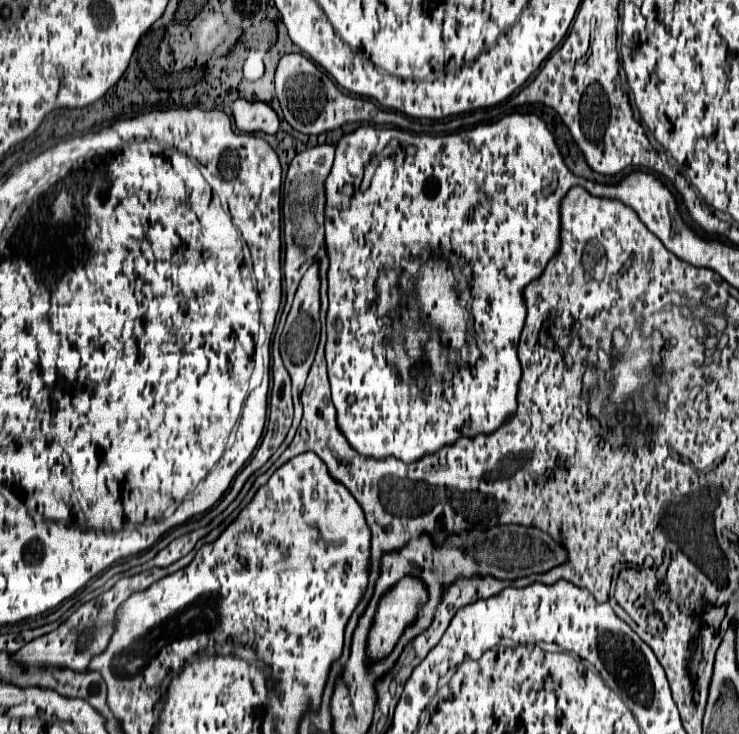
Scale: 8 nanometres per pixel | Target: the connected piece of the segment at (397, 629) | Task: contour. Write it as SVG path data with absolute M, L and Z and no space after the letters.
M403 577L399 583L393 585L393 589L389 589L381 597L379 613L375 613L375 619L373 619L373 625L369 629L369 637L367 637L367 663L377 663L377 661L385 659L395 649L403 631L417 621L419 607L427 601L427 597L429 597L427 587L417 577Z

